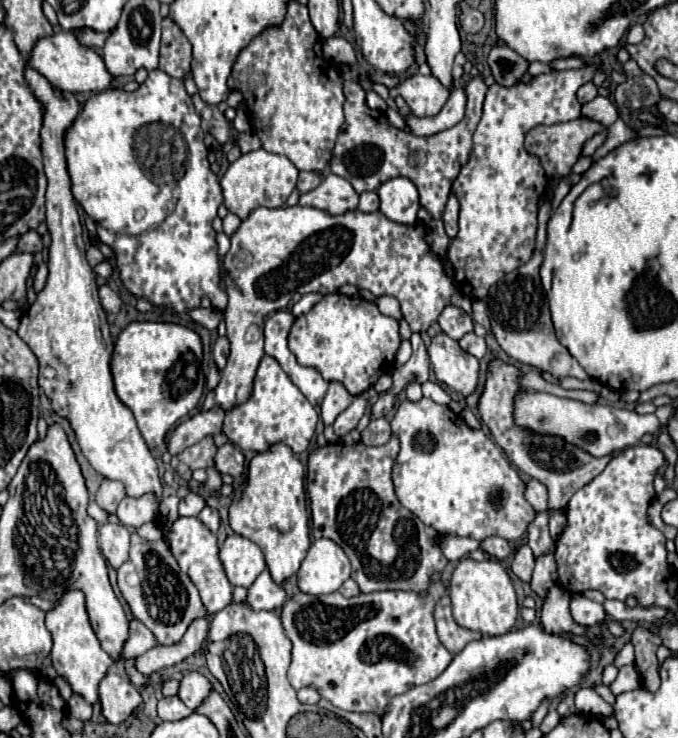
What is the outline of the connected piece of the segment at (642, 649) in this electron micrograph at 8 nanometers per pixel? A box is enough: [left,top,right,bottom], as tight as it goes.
[631,626,661,692]

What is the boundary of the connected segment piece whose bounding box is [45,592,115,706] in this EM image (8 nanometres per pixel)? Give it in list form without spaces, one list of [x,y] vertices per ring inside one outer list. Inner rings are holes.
[[[65,592],[63,598],[55,604],[51,612],[47,612],[47,630],[53,636],[51,662],[61,678],[67,680],[73,694],[83,696],[91,706],[99,702],[99,682],[107,674],[107,670],[115,664],[115,660],[101,648],[85,610],[85,600],[81,592]]]

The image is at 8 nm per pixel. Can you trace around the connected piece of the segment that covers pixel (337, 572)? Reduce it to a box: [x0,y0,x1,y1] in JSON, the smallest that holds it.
[299,538,351,594]

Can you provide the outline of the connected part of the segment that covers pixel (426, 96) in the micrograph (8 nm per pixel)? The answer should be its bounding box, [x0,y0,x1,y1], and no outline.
[389,74,449,116]

